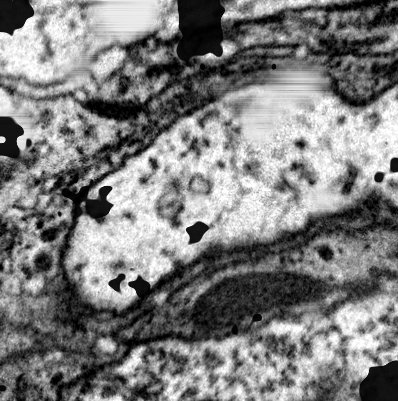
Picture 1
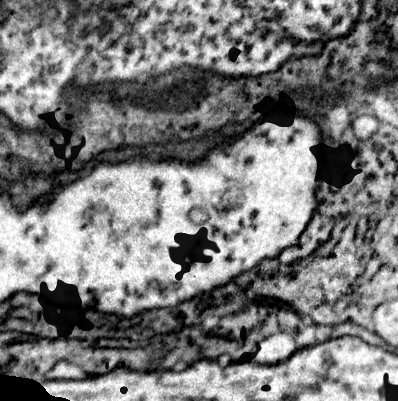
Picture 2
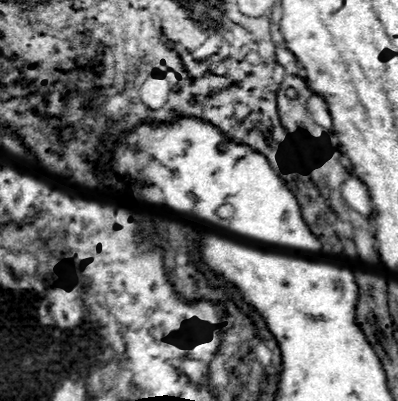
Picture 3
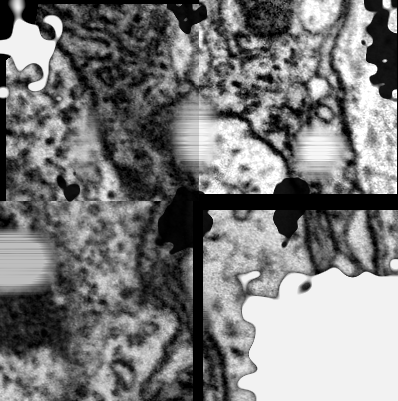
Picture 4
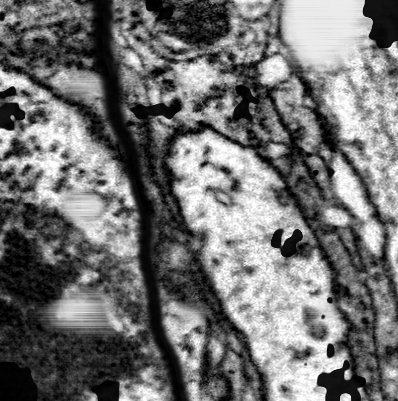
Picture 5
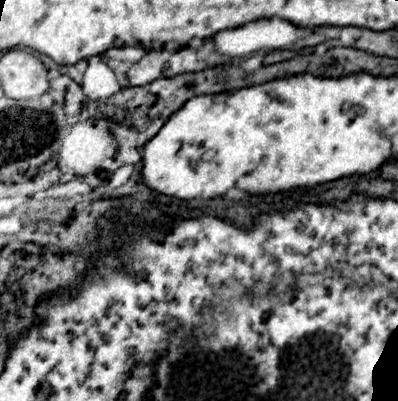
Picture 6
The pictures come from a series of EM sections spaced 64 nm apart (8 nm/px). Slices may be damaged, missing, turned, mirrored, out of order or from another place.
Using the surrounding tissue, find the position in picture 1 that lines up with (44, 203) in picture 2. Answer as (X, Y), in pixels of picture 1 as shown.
(349, 187)

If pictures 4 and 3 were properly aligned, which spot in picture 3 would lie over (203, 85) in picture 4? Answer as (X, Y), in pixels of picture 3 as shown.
(167, 108)

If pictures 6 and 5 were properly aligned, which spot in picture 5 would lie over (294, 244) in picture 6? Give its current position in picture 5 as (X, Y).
(167, 309)

